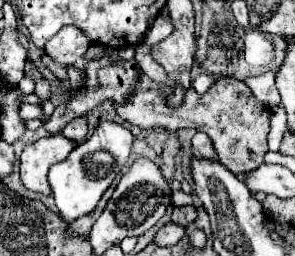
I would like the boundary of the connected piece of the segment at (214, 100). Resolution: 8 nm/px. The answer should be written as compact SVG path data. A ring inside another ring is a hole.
M218 78L214 86L204 94L196 94L192 88L186 92L184 104L180 108L166 108L166 98L160 96L156 88L144 90L136 88L132 98L126 104L114 104L118 116L130 124L138 124L140 128L196 128L210 136L214 142L214 148L218 152L220 164L224 164L230 172L242 174L250 172L252 168L258 168L264 160L264 154L268 152L268 130L270 130L270 108L266 108L252 92L250 88L234 78Z

